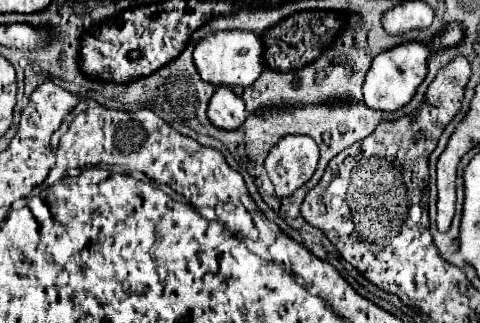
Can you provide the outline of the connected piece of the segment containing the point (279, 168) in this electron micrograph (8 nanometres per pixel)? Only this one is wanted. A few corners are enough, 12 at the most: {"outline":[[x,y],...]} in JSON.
{"outline":[[309,136],[281,138],[265,160],[279,198],[311,180],[319,148]]}

